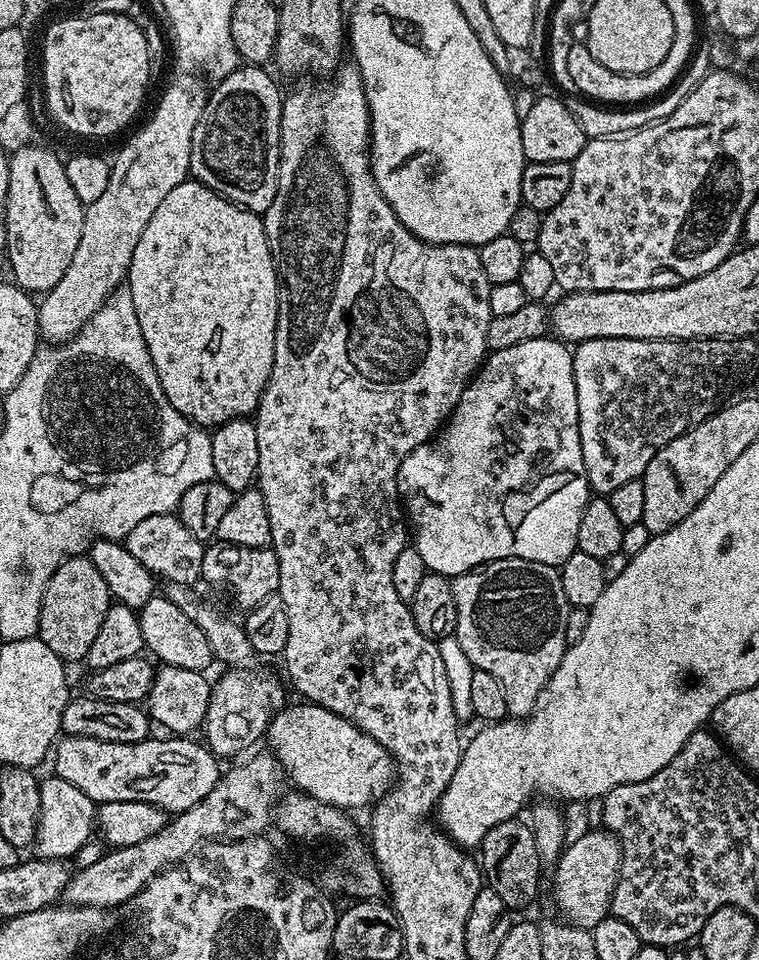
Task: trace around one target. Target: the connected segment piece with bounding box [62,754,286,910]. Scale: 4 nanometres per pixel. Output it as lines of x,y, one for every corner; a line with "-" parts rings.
249,755
245,764
236,764
229,772
227,769
206,798
190,806
190,810
175,813
154,838
134,842
134,846
112,848
105,851
94,866
75,871
64,887
63,903
77,908
105,910
119,904
127,905
155,876
189,859
201,846
221,838
225,841
250,840
264,834
274,820
272,802
276,795
277,798
281,795
280,779
283,781
286,776
275,755
267,755

